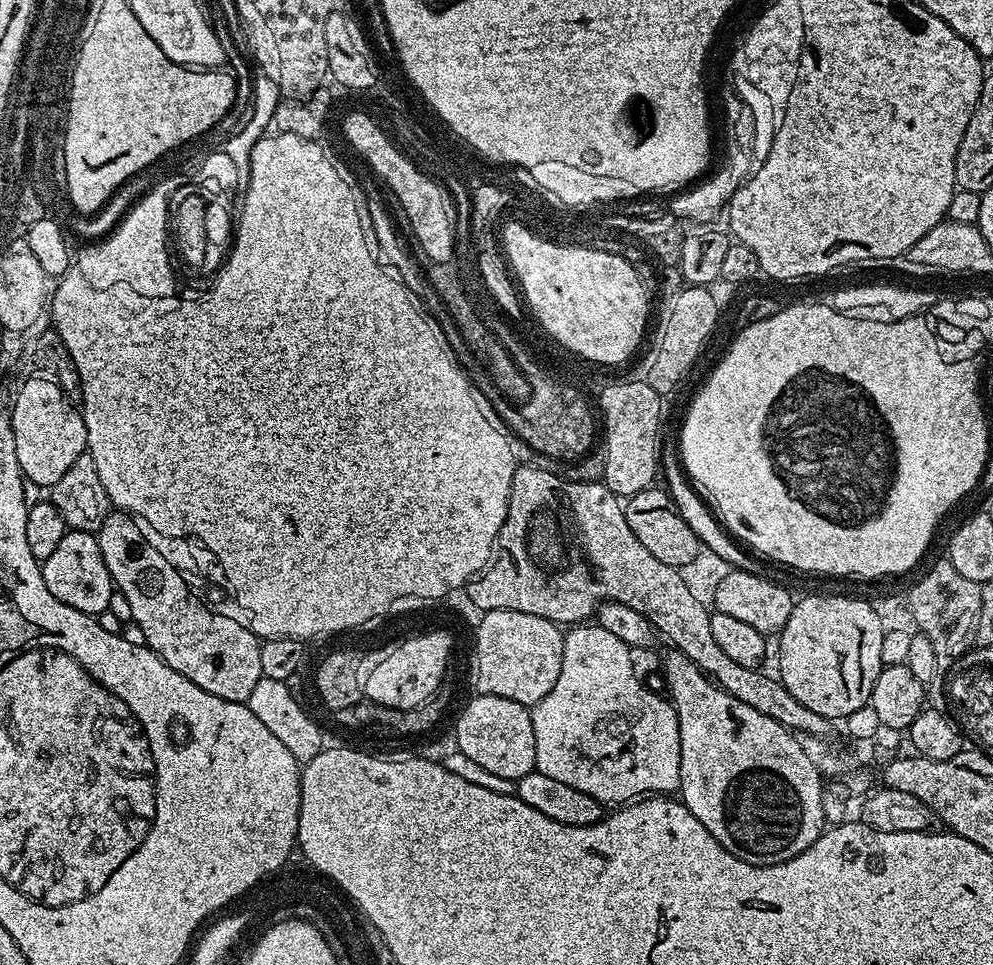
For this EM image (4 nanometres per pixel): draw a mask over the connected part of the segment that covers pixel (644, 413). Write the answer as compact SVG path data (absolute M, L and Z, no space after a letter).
M643 379L612 384L600 396L604 411L604 476L603 483L615 496L627 498L653 487L658 476L656 447L660 444L661 393L644 383Z

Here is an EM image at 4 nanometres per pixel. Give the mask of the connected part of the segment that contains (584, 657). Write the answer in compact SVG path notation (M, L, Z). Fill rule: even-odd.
M584 622L579 626L569 627L564 632L562 670L558 670L558 682L554 682L554 690L550 690L550 694L546 694L546 698L542 698L530 708L534 722L535 771L555 778L557 782L563 782L565 786L574 786L574 790L582 790L582 794L590 794L590 798L594 798L599 804L605 806L624 806L637 798L647 797L649 794L672 794L680 787L682 742L678 730L678 714L672 709L671 699L652 692L641 677L640 680L636 677L632 656L634 656L633 649L628 648L626 642L618 642L618 638L614 638L614 634L602 630L600 625L595 622Z

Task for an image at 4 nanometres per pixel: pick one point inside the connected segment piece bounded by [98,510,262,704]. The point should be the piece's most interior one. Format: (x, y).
(213, 653)

